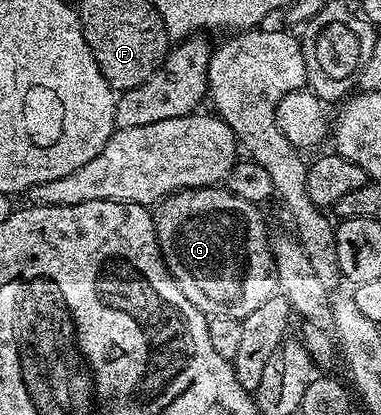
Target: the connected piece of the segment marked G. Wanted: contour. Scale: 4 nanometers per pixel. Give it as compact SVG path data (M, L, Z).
M226 186L208 188L182 188L163 196L153 209L154 229L162 260L172 278L184 290L184 298L199 308L207 318L242 319L264 306L268 298L279 291L277 271L274 268L274 254L271 248L272 236L266 233L259 205L240 198Z

